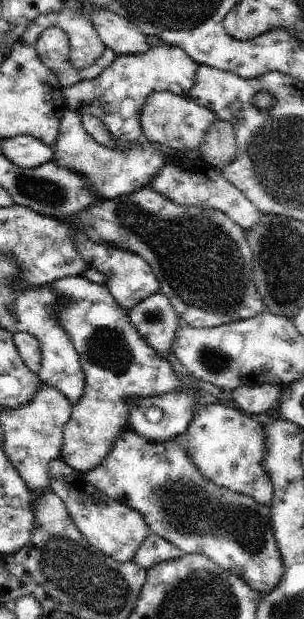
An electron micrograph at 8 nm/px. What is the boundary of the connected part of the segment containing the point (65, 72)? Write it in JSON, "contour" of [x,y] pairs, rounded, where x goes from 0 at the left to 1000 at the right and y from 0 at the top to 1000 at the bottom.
{"contour":[[[158,45],[125,63],[118,79],[145,103],[171,111],[201,136],[201,142],[243,139],[273,129],[313,128],[345,110],[355,110],[385,87],[345,78],[313,102],[293,108],[243,110],[227,102],[227,63],[201,45]]]}

